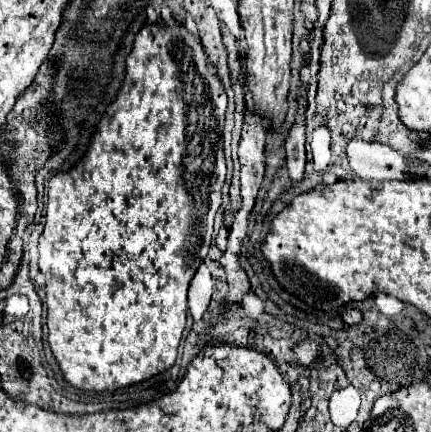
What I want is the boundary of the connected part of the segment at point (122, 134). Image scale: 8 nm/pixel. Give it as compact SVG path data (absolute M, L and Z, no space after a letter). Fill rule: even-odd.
M174 22L170 28L166 26L144 26L138 34L136 34L136 40L134 40L134 48L126 60L126 80L116 96L116 100L110 104L106 116L100 120L98 124L98 130L90 142L90 148L88 152L84 154L84 158L68 172L60 172L56 174L52 180L50 180L50 188L48 188L48 204L46 204L46 224L44 224L44 232L40 236L40 242L38 242L38 252L40 252L40 272L44 274L46 278L46 306L48 306L48 344L52 348L52 354L60 366L60 372L64 376L64 380L78 388L78 390L94 390L94 392L104 392L104 390L114 390L114 388L122 388L122 386L130 386L130 384L138 384L138 382L144 382L144 380L150 380L152 376L160 374L160 372L166 372L174 360L176 360L176 354L178 354L178 344L180 344L180 338L182 338L182 332L184 332L184 326L186 326L186 294L188 294L188 284L192 280L192 276L196 274L198 266L204 262L206 254L208 254L208 248L210 248L210 242L212 242L212 226L214 226L214 214L218 210L218 206L222 204L222 184L224 184L224 176L226 176L226 162L224 162L224 140L222 140L222 130L224 130L224 112L226 112L226 92L224 92L224 86L220 82L220 78L216 74L210 74L208 68L206 68L206 52L204 48L196 42L196 38L186 30L184 24L178 24Z

